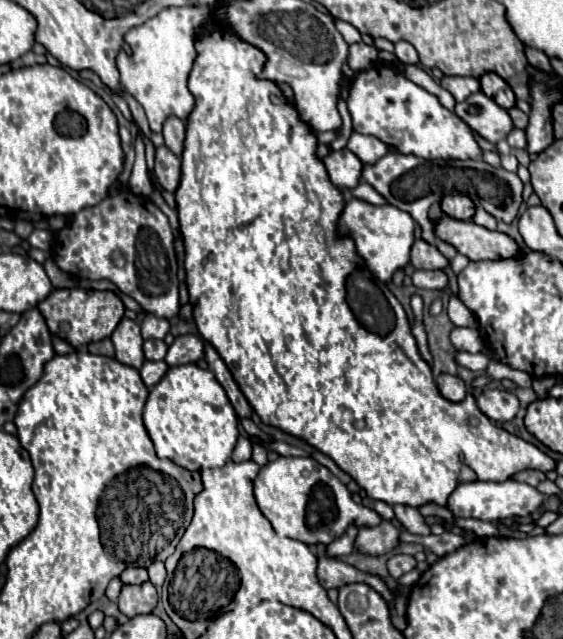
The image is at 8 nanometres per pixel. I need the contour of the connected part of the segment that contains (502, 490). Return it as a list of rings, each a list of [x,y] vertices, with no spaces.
[[[506,479],[500,483],[472,481],[472,483],[462,483],[454,489],[454,493],[448,499],[448,509],[456,517],[498,521],[498,519],[508,519],[508,517],[526,517],[532,511],[536,511],[540,507],[540,503],[542,503],[542,493],[528,483],[518,483],[514,479]]]

